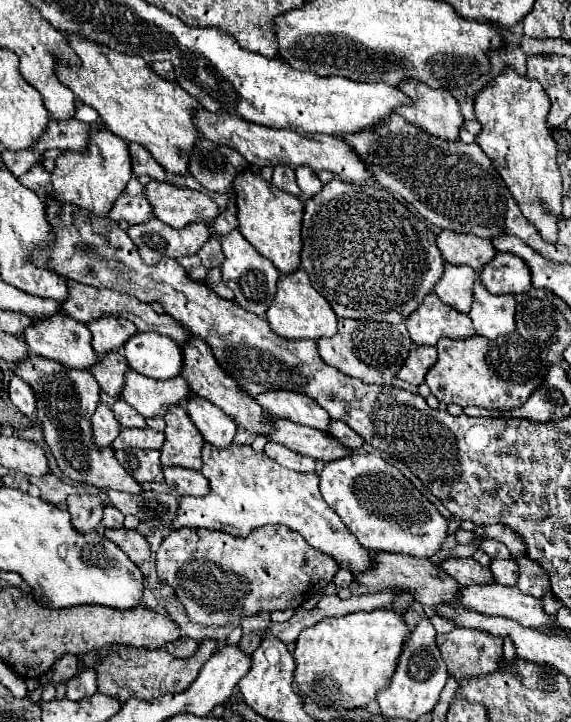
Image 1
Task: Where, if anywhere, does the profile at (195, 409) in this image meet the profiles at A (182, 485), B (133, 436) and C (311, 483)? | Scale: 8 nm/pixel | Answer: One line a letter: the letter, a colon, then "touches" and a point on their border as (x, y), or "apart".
A: apart
B: apart
C: touches (218, 446)

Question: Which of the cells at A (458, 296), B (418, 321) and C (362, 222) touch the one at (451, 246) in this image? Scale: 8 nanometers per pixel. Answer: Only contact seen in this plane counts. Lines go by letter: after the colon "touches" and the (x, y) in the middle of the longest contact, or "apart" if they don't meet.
A: touches (463, 264)
B: apart
C: touches (439, 249)

